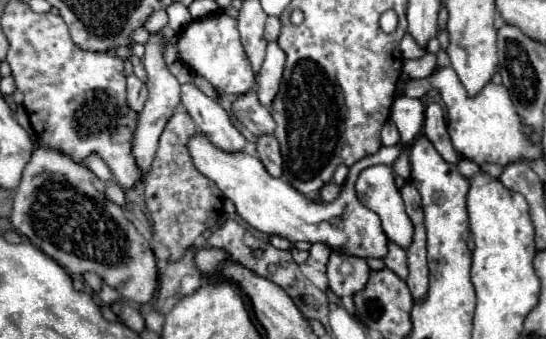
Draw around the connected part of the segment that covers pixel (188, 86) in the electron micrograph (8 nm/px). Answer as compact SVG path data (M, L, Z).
M183 83L181 103L199 131L209 135L217 147L225 151L241 151L245 147L245 137L233 127L227 111L215 99L207 97L199 87L193 83Z

